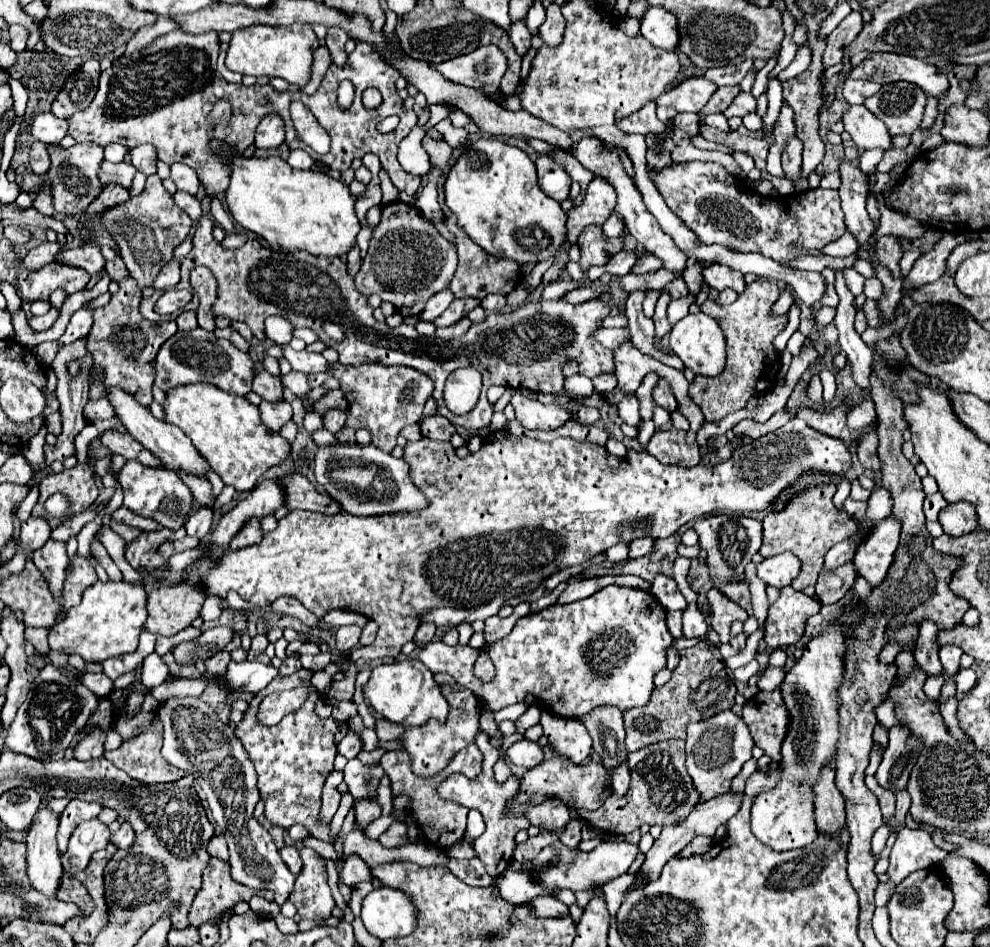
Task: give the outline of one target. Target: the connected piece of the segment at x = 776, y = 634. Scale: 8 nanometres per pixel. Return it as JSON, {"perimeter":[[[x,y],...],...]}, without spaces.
{"perimeter":[[[792,587],[780,589],[776,603],[768,607],[764,641],[770,649],[790,647],[804,635],[806,621],[820,611],[820,603]]]}

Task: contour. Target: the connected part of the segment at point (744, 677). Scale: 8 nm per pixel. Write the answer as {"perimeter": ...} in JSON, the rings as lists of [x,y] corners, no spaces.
{"perimeter":[[[752,659],[748,665],[736,669],[736,671],[734,671],[734,677],[736,677],[738,681],[742,681],[742,683],[748,683],[748,679],[750,679],[756,671],[758,671],[758,661]]]}

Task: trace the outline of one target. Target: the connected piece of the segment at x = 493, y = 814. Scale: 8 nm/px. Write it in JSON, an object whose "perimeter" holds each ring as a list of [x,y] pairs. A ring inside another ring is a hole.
{"perimeter":[[[484,731],[478,733],[476,737],[476,745],[478,749],[482,751],[484,759],[482,759],[482,773],[476,777],[476,779],[468,779],[468,777],[450,777],[450,781],[444,781],[440,787],[438,787],[438,793],[442,793],[446,799],[452,799],[468,809],[478,809],[484,817],[484,823],[486,823],[486,831],[474,841],[474,849],[478,853],[478,859],[484,863],[486,871],[490,877],[498,877],[502,875],[510,863],[512,863],[512,851],[516,847],[516,841],[514,841],[514,835],[524,829],[524,827],[530,827],[528,819],[526,817],[510,817],[506,813],[506,805],[508,801],[516,795],[518,787],[520,787],[520,781],[518,777],[510,777],[506,783],[496,783],[494,779],[494,773],[492,773],[492,767],[494,763],[498,761],[500,753],[490,745],[490,739]]]}

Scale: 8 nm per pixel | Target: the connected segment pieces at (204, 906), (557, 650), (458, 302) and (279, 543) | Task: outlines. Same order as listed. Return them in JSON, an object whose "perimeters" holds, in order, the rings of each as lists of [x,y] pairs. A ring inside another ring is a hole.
{"perimeters":[[[[210,857],[208,867],[202,871],[202,887],[196,893],[190,909],[190,923],[200,927],[202,923],[218,923],[226,911],[232,911],[238,901],[250,901],[250,897],[260,895],[264,899],[272,899],[270,891],[254,891],[238,885],[230,877],[228,863]]],[[[610,585],[586,599],[568,605],[550,605],[540,613],[518,619],[512,633],[488,649],[490,659],[496,667],[496,675],[488,683],[474,679],[472,667],[474,659],[478,657],[478,651],[468,645],[448,647],[442,641],[432,641],[426,647],[422,647],[418,659],[432,673],[448,673],[456,683],[476,693],[480,699],[486,701],[490,711],[500,711],[508,705],[520,703],[526,697],[526,693],[532,693],[538,701],[546,701],[546,711],[576,719],[598,705],[614,705],[620,711],[646,705],[650,693],[654,691],[652,677],[654,673],[666,667],[666,649],[670,645],[672,635],[666,627],[666,611],[656,601],[656,597],[642,589]]],[[[454,299],[450,303],[450,307],[434,321],[434,325],[436,327],[448,327],[448,325],[460,321],[462,317],[466,317],[466,313],[472,311],[476,305],[480,305],[478,299]]],[[[794,417],[790,419],[786,425],[782,425],[778,431],[774,433],[766,433],[760,439],[756,439],[752,445],[746,445],[738,451],[732,453],[732,457],[724,463],[718,463],[714,467],[706,467],[706,465],[696,465],[696,467],[676,467],[676,465],[662,465],[658,459],[654,459],[652,455],[648,455],[646,451],[642,453],[634,453],[630,451],[624,459],[610,455],[604,447],[594,445],[594,443],[580,443],[574,441],[570,437],[560,437],[554,439],[552,443],[542,443],[530,437],[516,437],[512,433],[506,431],[496,431],[484,437],[484,443],[480,447],[480,451],[470,453],[466,457],[458,457],[454,453],[454,447],[446,441],[432,441],[432,439],[420,439],[414,443],[406,443],[404,447],[404,459],[410,463],[410,475],[414,485],[428,497],[430,507],[422,509],[418,513],[400,513],[400,515],[392,515],[392,517],[350,517],[348,513],[336,513],[336,515],[322,515],[322,513],[312,513],[312,511],[290,511],[286,517],[278,519],[278,527],[270,533],[264,533],[262,541],[258,545],[250,545],[244,549],[226,549],[222,555],[218,555],[216,559],[202,559],[198,561],[198,585],[202,587],[202,591],[206,595],[216,595],[220,597],[220,607],[228,609],[228,601],[226,601],[226,593],[228,591],[236,591],[244,601],[254,603],[256,607],[264,607],[272,601],[276,601],[278,597],[290,595],[296,597],[308,611],[312,611],[318,619],[322,619],[326,615],[328,609],[348,609],[348,611],[356,611],[366,615],[368,619],[378,623],[378,639],[368,645],[368,647],[360,647],[353,650],[349,655],[350,665],[344,671],[344,679],[332,683],[332,689],[328,693],[328,701],[332,705],[340,703],[340,701],[352,701],[354,697],[354,681],[356,681],[356,661],[360,659],[396,659],[400,655],[400,649],[404,643],[412,641],[420,617],[432,609],[438,607],[446,607],[446,605],[458,605],[458,607],[474,607],[474,605],[484,605],[486,601],[498,597],[498,593],[510,593],[510,589],[516,589],[518,585],[526,585],[530,581],[540,581],[540,579],[548,579],[550,575],[554,575],[556,571],[562,571],[566,567],[572,565],[580,565],[588,559],[592,559],[594,555],[606,553],[608,547],[620,543],[620,541],[634,541],[638,537],[654,537],[654,539],[662,539],[662,537],[670,537],[674,535],[684,523],[688,523],[694,517],[708,517],[708,515],[716,515],[722,513],[722,509],[726,511],[734,511],[738,515],[746,515],[746,513],[754,513],[760,511],[764,513],[772,501],[778,497],[778,493],[782,489],[788,487],[788,483],[796,481],[804,471],[808,469],[822,469],[822,471],[830,471],[836,475],[842,475],[850,469],[850,453],[844,447],[844,443],[840,439],[828,437],[812,427],[808,427],[802,419]]]]}

